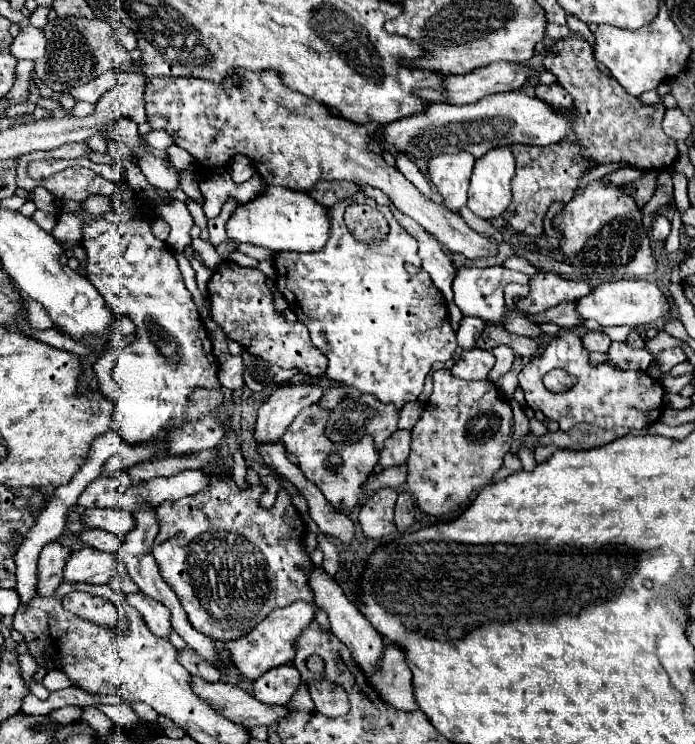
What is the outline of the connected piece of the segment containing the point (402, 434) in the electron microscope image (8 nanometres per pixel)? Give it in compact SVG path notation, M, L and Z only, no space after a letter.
M396 430L392 436L392 442L384 442L382 450L380 450L380 464L384 464L384 468L388 466L396 466L408 460L410 454L410 430Z

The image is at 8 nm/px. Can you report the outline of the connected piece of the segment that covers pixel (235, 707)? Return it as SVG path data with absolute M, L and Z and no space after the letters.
M192 676L190 686L198 698L210 704L210 708L228 718L234 724L242 724L246 728L254 726L270 726L272 722L278 722L282 716L286 716L286 708L270 708L250 696L240 686L232 686L226 682L208 682L204 678Z

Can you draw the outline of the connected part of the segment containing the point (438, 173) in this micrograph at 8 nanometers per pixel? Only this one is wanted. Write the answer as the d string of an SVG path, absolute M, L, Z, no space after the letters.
M470 152L440 154L428 162L430 178L438 192L444 196L444 206L458 212L466 206L466 192L474 168L474 156Z

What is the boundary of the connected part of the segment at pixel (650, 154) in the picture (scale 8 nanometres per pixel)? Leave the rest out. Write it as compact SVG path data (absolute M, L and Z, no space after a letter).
M566 38L566 40L558 40L548 52L546 52L546 56L544 56L544 68L548 70L548 72L552 72L554 76L556 76L556 82L562 86L562 88L566 88L568 90L568 94L574 98L574 110L578 112L576 114L576 120L570 124L572 126L572 130L574 130L574 134L576 134L576 144L580 146L580 154L586 158L586 160L596 160L598 164L612 164L612 162L624 162L624 164L630 164L632 168L638 168L638 170L666 170L666 168L670 168L670 164L676 160L676 156L678 156L678 148L676 148L676 142L674 140L670 140L664 132L662 132L662 126L660 126L660 114L662 112L658 112L658 108L656 106L646 106L646 104L642 104L640 102L640 98L636 98L636 96L630 96L628 92L622 92L622 88L618 88L618 84L614 84L614 78L610 78L610 76L606 76L606 74L602 74L598 68L596 68L596 64L594 64L594 54L592 54L592 48L590 48L590 44L584 40L584 38Z

